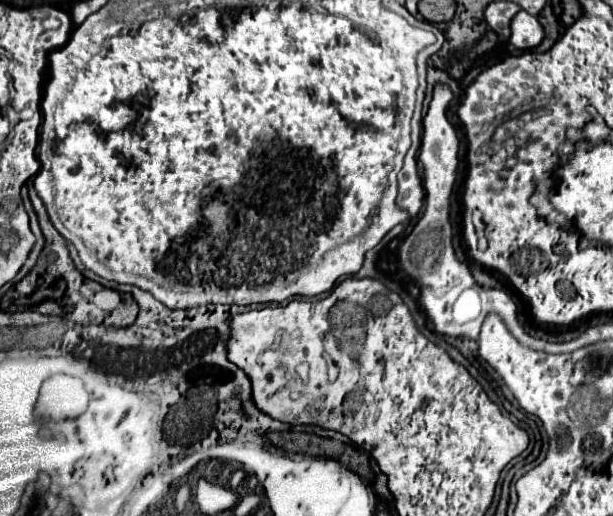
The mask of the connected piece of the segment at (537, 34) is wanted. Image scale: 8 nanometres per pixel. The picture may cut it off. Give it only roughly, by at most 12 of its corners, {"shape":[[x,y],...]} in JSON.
{"shape":[[525,10],[511,20],[509,42],[519,50],[543,40],[537,18]]}

